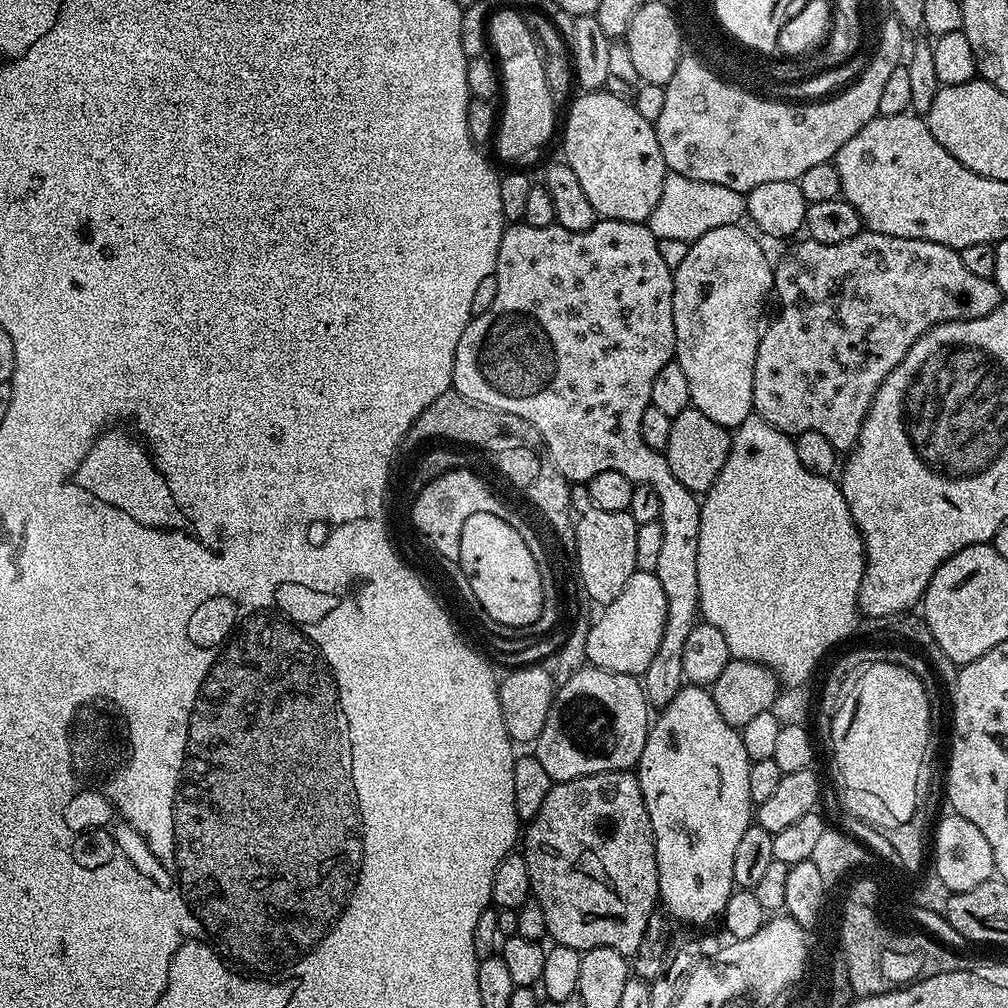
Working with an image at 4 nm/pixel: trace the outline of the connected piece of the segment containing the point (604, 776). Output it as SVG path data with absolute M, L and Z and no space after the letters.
M635 771L599 772L553 783L538 814L522 832L522 855L530 870L531 895L546 914L547 935L581 954L591 948L613 948L631 958L646 934L646 922L660 900L656 839Z

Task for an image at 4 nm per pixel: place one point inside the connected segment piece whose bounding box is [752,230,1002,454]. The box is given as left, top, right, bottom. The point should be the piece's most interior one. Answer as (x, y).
(849, 311)

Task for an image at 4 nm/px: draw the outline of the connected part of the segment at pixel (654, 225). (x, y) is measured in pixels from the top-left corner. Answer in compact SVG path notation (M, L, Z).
M668 172L662 186L662 198L658 198L658 206L654 206L646 225L660 242L677 240L681 246L687 246L702 238L706 230L740 224L747 210L748 201L743 192L729 190L727 186L714 186L714 182L698 182L677 172Z

